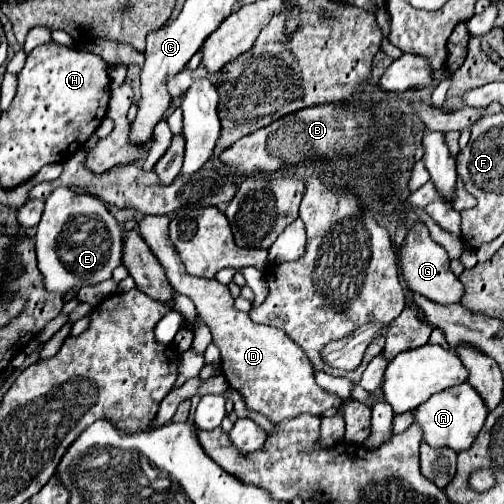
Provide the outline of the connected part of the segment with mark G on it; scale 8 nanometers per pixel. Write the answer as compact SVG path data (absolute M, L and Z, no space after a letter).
M423 223L415 225L409 231L405 243L399 249L401 249L401 259L399 261L401 261L403 279L407 279L411 291L417 291L419 295L425 295L427 299L431 299L431 301L435 301L439 305L451 305L451 303L461 301L465 289L463 289L461 281L449 269L447 251L429 237L429 229Z

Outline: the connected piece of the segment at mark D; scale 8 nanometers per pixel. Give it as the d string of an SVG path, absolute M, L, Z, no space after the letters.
M147 215L139 223L139 233L145 243L151 247L157 261L163 265L167 281L177 293L187 295L199 313L199 319L211 329L213 343L221 351L221 369L225 379L233 389L243 395L247 409L265 415L269 421L279 423L285 419L293 419L301 413L309 413L321 417L329 407L339 407L341 399L325 393L313 377L313 367L299 349L281 329L271 325L257 325L249 319L249 313L241 313L233 307L233 297L225 285L215 279L199 279L187 275L183 263L169 241L169 217Z

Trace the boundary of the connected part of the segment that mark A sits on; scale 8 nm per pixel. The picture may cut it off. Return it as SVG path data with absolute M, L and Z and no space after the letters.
M455 385L451 389L445 389L443 393L435 393L435 397L429 397L423 405L419 405L415 413L415 421L423 429L423 441L435 447L451 447L455 451L469 449L475 441L479 429L483 427L483 421L487 417L487 405L481 399L481 395L469 385Z

